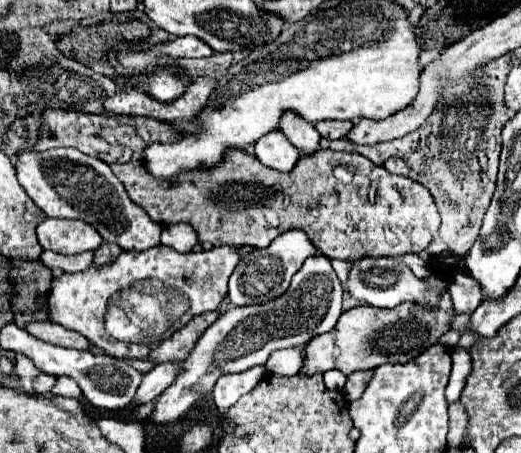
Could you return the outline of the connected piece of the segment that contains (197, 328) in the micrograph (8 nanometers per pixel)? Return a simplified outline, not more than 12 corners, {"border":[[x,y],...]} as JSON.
{"border":[[206,312],[164,340],[148,354],[160,364],[186,360],[198,336],[218,320],[220,312]]}

